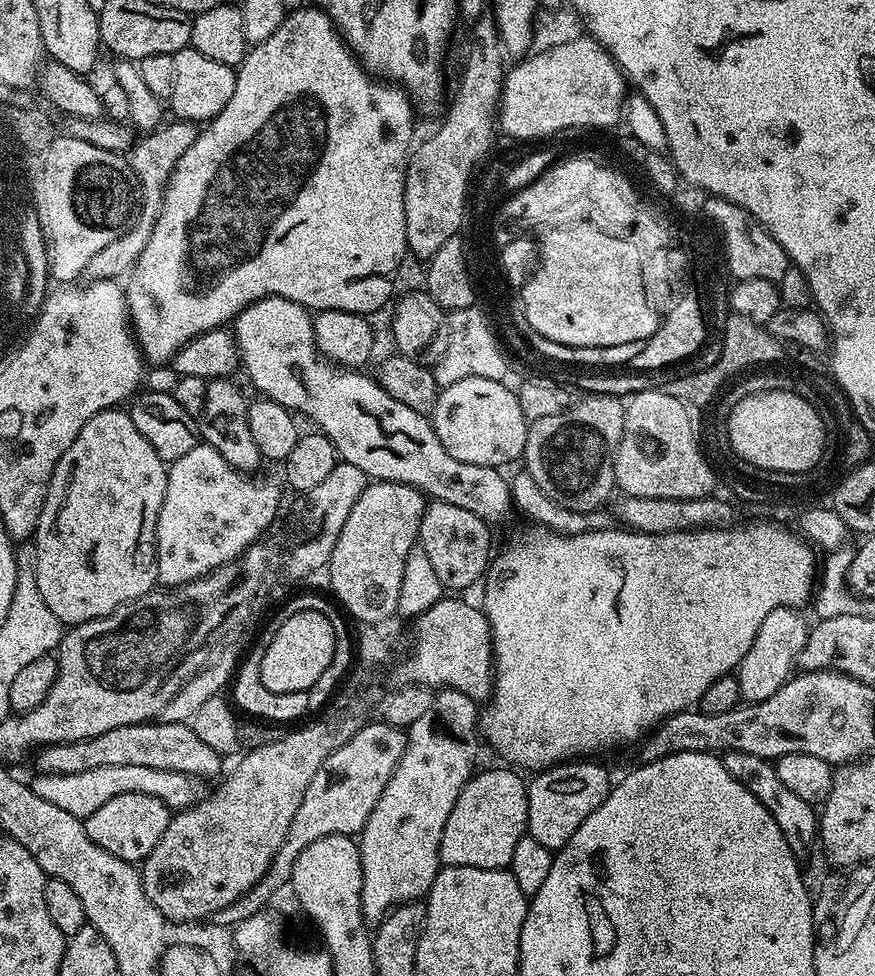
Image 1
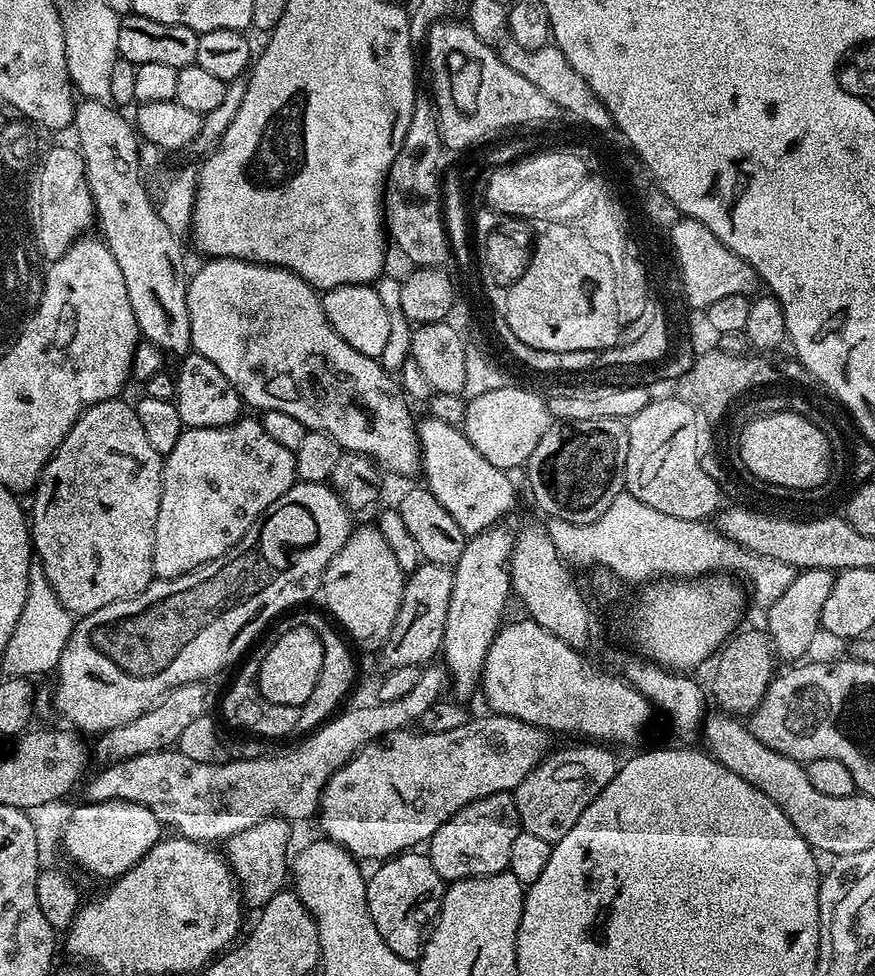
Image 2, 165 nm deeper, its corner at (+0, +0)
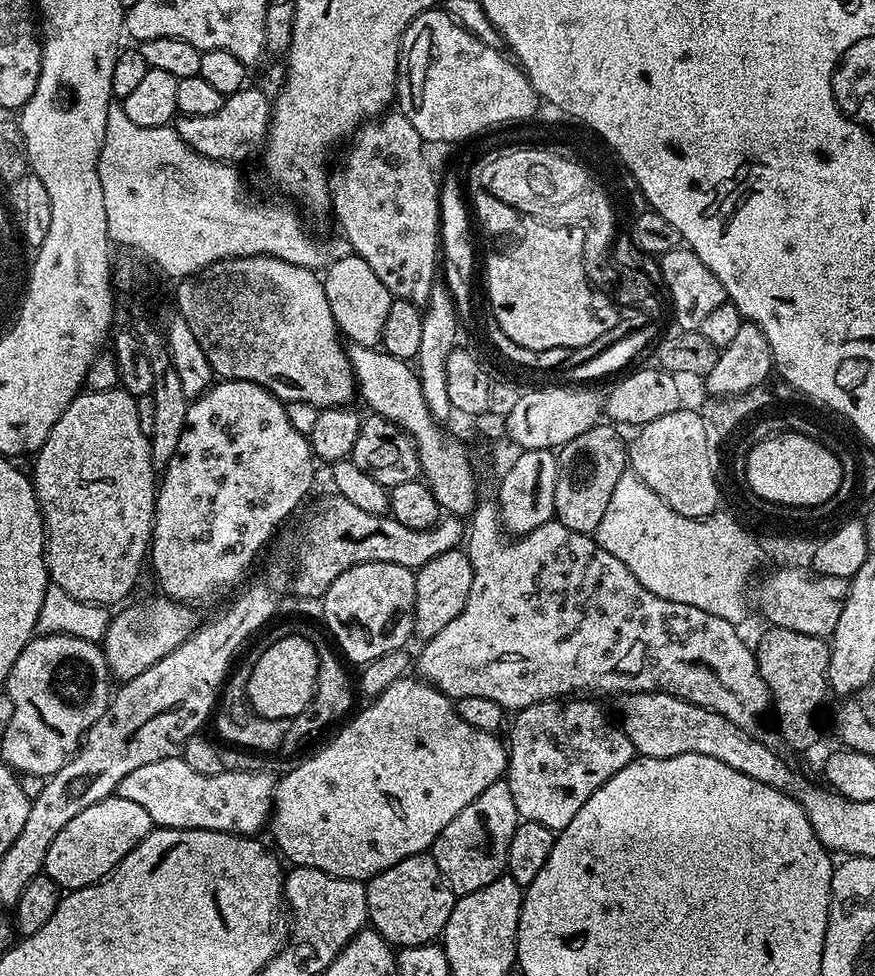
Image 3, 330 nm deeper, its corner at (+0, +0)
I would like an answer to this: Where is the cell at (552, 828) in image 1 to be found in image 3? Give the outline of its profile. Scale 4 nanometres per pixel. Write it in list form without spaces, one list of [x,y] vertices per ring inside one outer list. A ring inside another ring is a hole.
[[[557,698],[531,704],[515,713],[512,724],[512,741],[507,741],[508,767],[506,779],[510,794],[514,794],[514,806],[521,820],[538,822],[542,826],[559,830],[570,826],[570,818],[586,806],[586,798],[598,790],[618,770],[637,759],[636,748],[619,723],[611,724],[608,716],[592,698]]]

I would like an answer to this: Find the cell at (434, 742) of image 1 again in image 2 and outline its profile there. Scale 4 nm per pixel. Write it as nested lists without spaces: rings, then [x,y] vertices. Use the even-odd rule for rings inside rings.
[[[501,522],[483,528],[476,536],[465,539],[464,549],[452,568],[454,590],[450,590],[450,611],[446,613],[446,634],[442,663],[450,673],[450,688],[455,699],[471,701],[484,675],[484,659],[505,619],[504,607],[513,595],[510,561],[514,543],[513,529]]]

